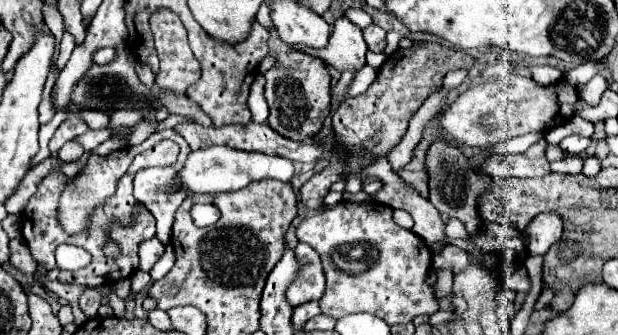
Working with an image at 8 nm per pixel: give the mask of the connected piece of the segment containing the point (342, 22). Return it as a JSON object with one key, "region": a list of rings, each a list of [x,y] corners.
{"region":[[[341,16],[333,24],[333,34],[329,38],[329,44],[321,52],[309,52],[323,58],[327,64],[339,68],[341,72],[361,68],[365,64],[365,52],[367,44],[363,42],[361,28],[353,24],[347,16]]]}

